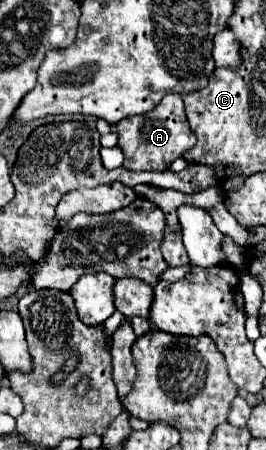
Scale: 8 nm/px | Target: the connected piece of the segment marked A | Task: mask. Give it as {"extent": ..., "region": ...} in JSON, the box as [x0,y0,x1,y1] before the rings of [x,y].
{"extent":[117,94,195,170],"region":[[[165,94],[165,98],[147,114],[121,120],[117,126],[117,146],[123,150],[123,168],[127,170],[167,170],[167,166],[181,158],[183,152],[195,146],[195,136],[187,126],[185,106],[179,94]]]}

